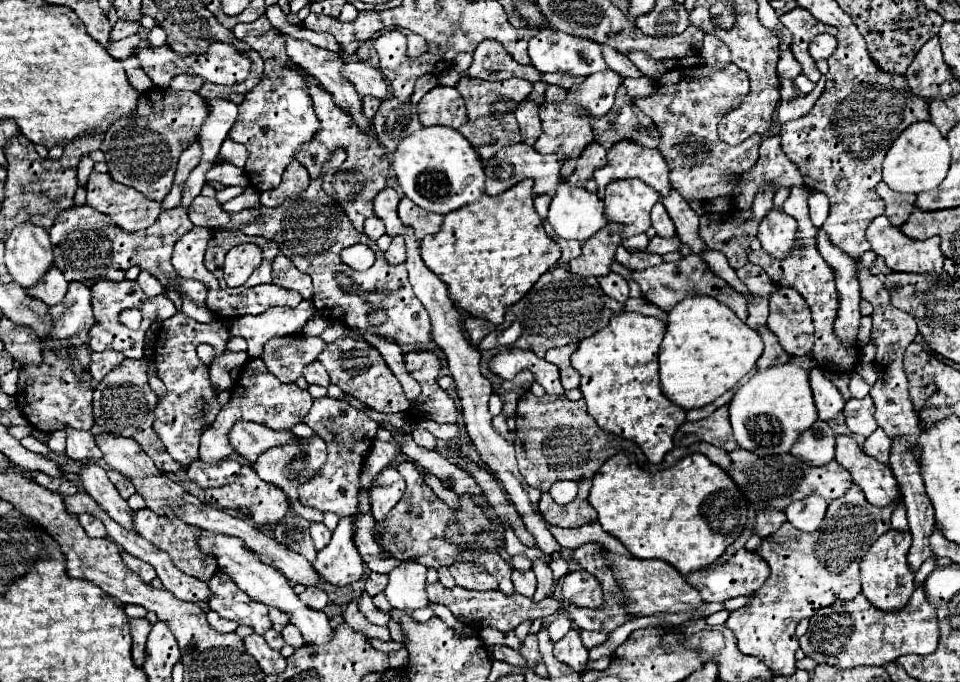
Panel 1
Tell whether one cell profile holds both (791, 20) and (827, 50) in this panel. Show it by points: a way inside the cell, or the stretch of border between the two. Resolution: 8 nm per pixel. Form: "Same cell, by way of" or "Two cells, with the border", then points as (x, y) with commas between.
Two cells, with the border (817, 61), (812, 58), (809, 51), (812, 40), (822, 34), (836, 36)

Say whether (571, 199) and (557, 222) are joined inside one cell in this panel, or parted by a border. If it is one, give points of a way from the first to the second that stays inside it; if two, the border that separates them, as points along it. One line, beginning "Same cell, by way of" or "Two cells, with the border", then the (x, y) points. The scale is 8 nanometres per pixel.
Same cell, by way of (559, 210)

